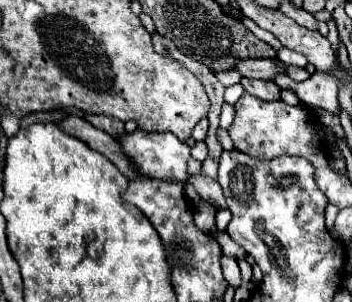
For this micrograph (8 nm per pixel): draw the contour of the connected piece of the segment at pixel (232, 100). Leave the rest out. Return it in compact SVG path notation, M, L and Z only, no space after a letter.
M240 83L227 87L224 93L224 100L230 105L235 105L236 101L243 95L244 92L245 90Z

